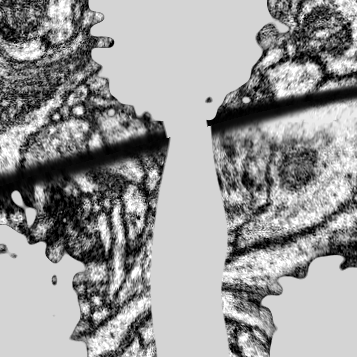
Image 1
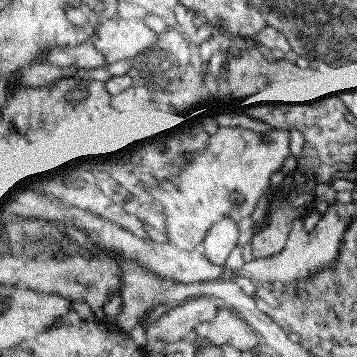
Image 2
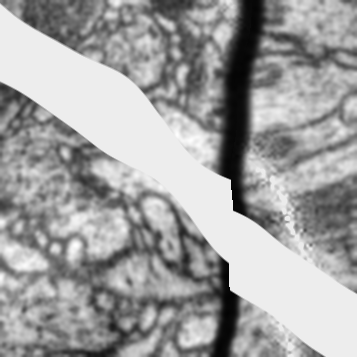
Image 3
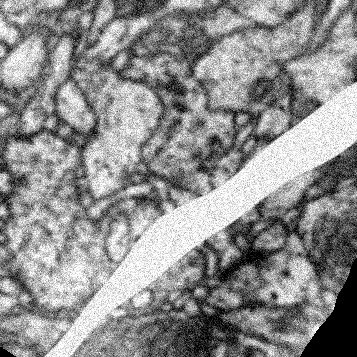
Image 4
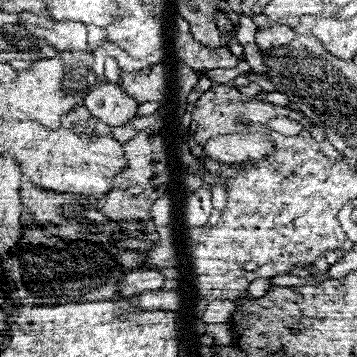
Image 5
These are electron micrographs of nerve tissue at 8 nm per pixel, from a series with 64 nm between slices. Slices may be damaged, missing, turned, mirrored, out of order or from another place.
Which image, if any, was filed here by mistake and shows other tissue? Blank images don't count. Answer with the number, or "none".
none

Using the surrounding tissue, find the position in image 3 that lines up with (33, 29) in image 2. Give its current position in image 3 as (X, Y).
(317, 13)

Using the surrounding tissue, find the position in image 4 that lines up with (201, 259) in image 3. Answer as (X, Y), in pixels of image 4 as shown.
(81, 75)

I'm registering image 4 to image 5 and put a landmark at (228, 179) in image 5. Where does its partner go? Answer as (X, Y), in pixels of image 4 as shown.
(96, 208)

